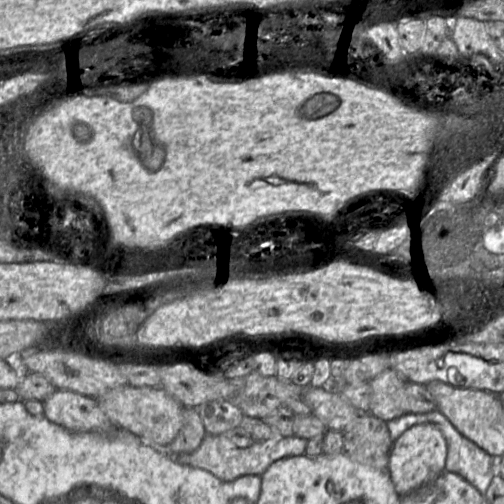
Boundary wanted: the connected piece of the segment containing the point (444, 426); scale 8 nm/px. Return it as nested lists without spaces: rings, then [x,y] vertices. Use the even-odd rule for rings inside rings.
[[[434,410],[422,414],[404,414],[398,418],[386,421],[392,441],[395,441],[410,427],[423,423],[433,424],[445,438],[447,444],[445,471],[458,474],[484,496],[493,477],[496,475],[496,461],[474,442],[463,436],[440,411]]]

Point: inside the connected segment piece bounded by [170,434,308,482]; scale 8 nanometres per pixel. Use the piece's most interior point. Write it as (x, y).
(216, 454)

